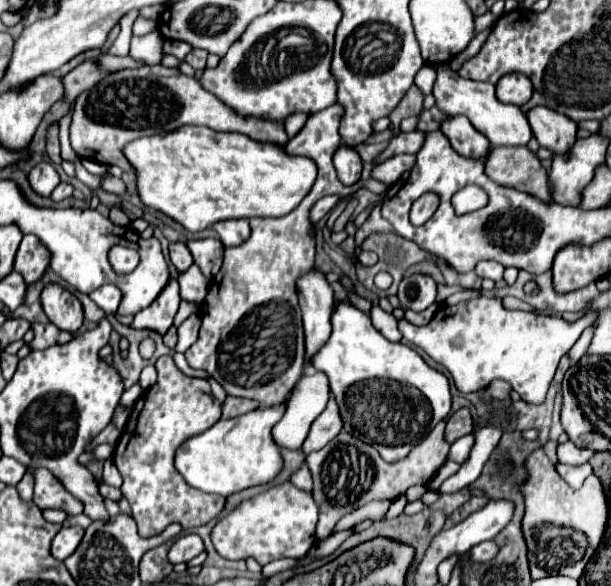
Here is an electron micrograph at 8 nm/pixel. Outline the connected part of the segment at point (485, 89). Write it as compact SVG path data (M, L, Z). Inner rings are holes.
M436 67L438 77L434 85L434 97L436 105L442 113L454 117L454 115L466 115L476 131L484 133L484 137L490 141L490 145L526 145L532 137L532 129L528 125L526 115L518 105L506 105L496 99L496 91L492 83L478 83L470 79L462 79L458 73L450 71L448 67Z

